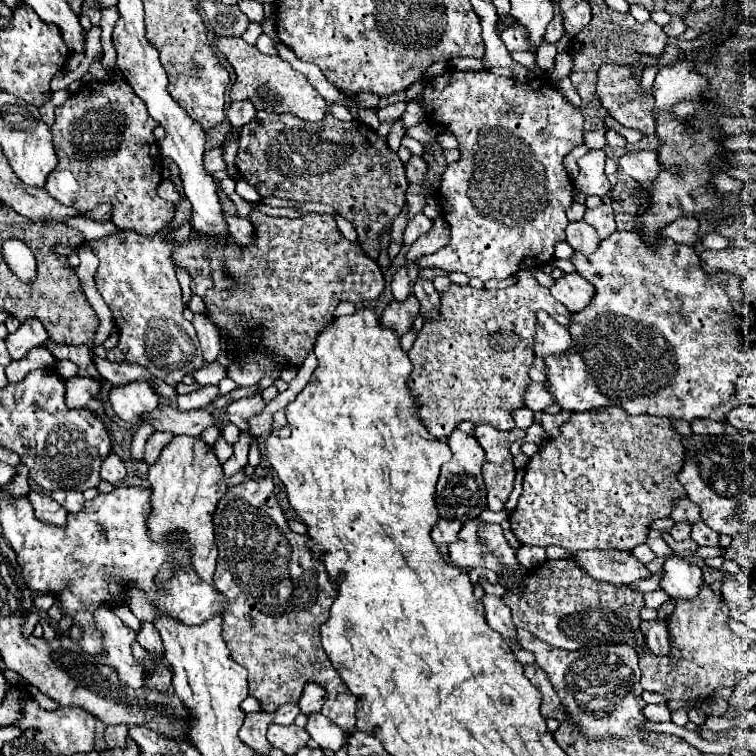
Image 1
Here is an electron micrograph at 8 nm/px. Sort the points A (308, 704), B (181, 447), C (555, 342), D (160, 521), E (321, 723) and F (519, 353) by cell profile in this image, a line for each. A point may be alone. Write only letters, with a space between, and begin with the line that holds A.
A
B D
C
E
F

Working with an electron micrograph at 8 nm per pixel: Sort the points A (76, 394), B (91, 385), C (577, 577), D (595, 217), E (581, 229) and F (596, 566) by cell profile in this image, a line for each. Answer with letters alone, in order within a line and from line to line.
A B
C
D
E
F

